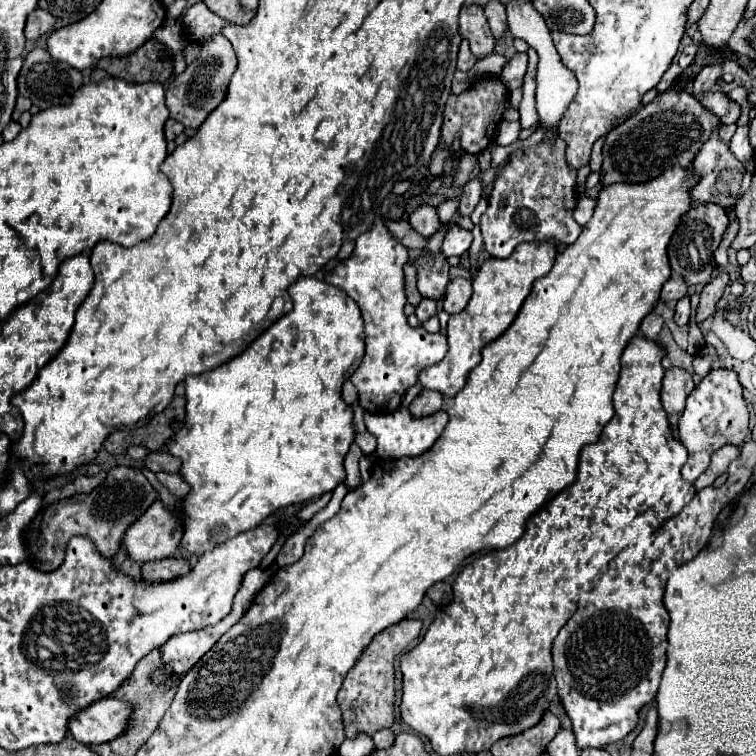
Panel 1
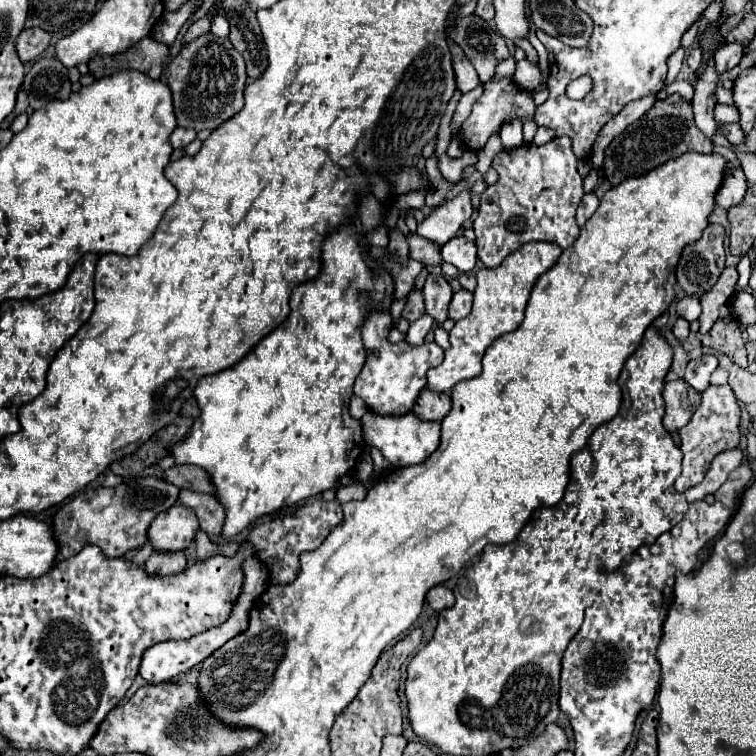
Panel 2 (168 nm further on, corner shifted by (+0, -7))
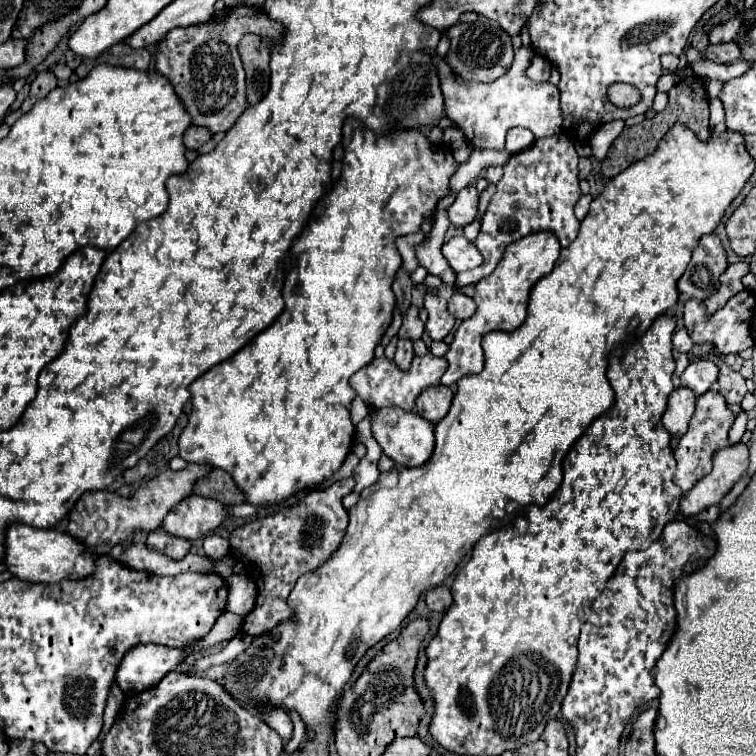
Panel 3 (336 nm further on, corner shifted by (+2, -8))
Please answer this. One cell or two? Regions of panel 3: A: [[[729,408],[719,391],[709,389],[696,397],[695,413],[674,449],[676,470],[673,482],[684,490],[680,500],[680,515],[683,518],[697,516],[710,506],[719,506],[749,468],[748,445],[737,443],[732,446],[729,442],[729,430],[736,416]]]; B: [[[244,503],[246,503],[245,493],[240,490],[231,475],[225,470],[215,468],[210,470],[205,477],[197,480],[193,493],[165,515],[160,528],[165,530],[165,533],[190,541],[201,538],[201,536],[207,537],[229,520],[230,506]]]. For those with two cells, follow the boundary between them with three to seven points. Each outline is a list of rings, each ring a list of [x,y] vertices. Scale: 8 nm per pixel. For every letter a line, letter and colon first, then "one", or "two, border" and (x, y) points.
A: two, border (731, 445), (718, 450), (713, 455), (710, 472), (684, 492)
B: two, border (193, 492), (204, 497), (214, 498), (229, 506)

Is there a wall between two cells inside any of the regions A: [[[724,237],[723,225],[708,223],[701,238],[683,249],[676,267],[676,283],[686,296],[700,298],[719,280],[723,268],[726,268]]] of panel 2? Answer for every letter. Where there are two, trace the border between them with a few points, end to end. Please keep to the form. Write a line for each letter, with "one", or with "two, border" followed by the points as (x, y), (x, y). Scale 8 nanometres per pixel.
A: one

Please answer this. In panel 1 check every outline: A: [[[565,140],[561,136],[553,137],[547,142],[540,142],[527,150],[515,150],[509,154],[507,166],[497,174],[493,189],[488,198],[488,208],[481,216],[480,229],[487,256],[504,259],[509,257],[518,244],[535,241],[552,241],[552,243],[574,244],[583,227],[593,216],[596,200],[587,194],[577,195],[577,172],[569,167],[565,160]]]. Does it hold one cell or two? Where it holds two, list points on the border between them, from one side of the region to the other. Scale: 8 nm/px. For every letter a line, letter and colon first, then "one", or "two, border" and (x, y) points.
A: two, border (577, 195), (572, 217), (582, 227)

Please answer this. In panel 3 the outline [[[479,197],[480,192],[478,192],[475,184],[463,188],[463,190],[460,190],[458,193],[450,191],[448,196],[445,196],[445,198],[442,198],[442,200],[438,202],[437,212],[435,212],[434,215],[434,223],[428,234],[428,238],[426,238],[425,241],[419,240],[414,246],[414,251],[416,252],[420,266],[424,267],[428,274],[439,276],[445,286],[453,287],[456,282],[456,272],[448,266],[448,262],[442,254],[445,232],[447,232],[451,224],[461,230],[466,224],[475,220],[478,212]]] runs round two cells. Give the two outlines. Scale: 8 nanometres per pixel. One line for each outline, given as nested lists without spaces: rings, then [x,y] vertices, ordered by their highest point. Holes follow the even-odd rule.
[[[475,184],[467,186],[457,193],[455,202],[450,204],[449,209],[447,209],[449,220],[453,226],[461,230],[466,224],[475,220],[479,197],[480,192],[478,192]]]
[[[450,191],[448,196],[438,202],[437,212],[434,215],[434,223],[428,238],[425,241],[419,240],[414,246],[418,263],[426,269],[428,274],[439,276],[445,286],[453,287],[456,282],[456,272],[448,266],[443,257],[442,246],[451,222],[447,209],[455,202],[457,193]]]

